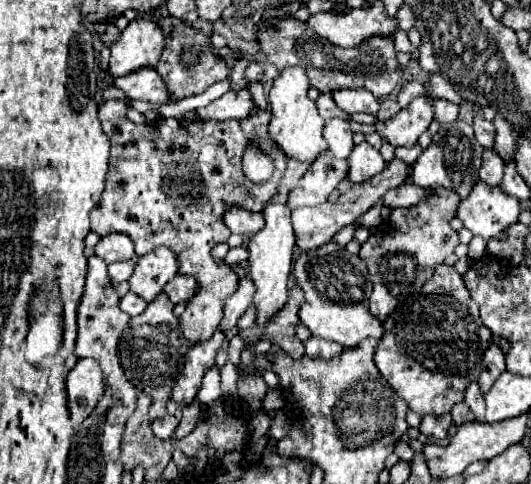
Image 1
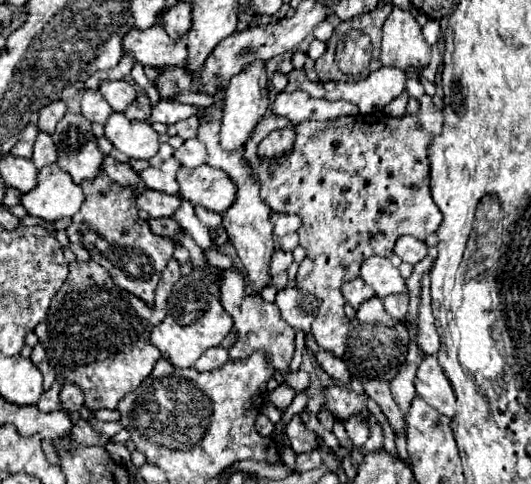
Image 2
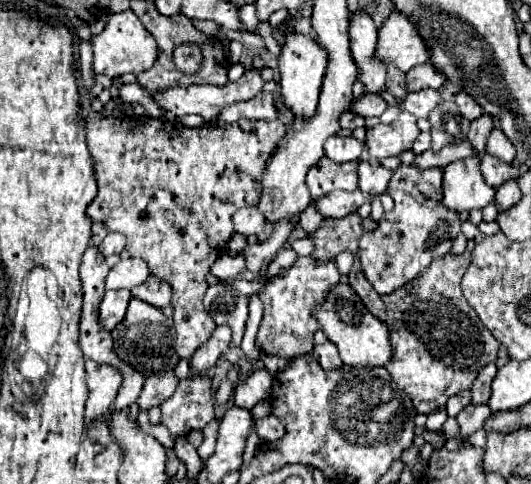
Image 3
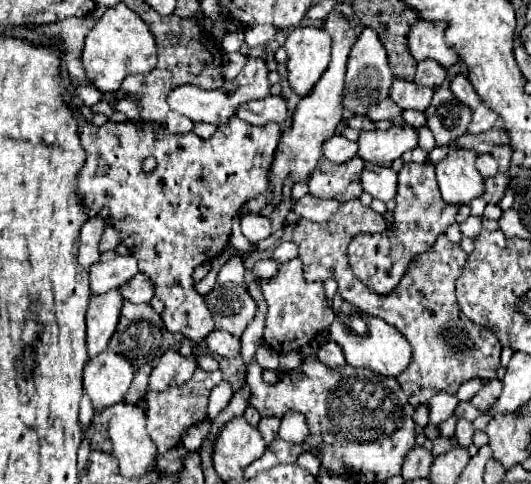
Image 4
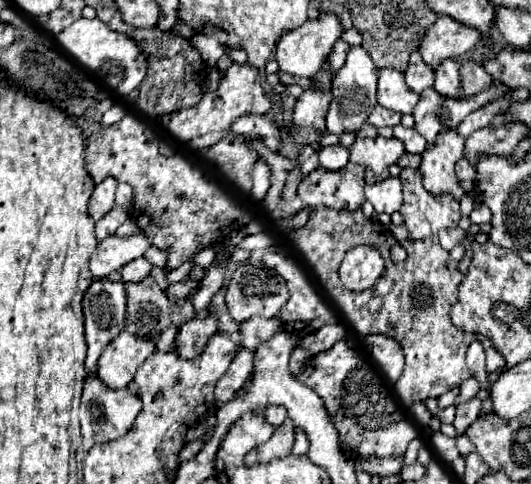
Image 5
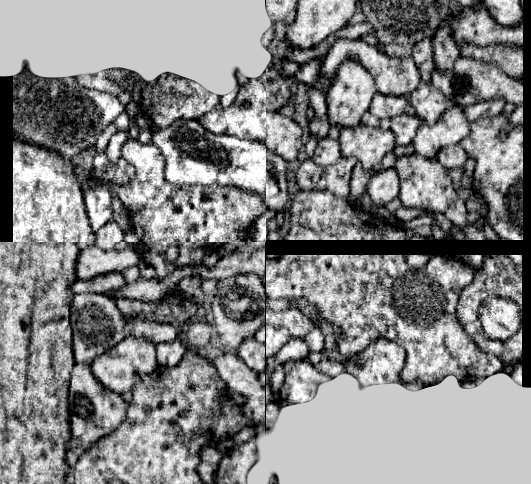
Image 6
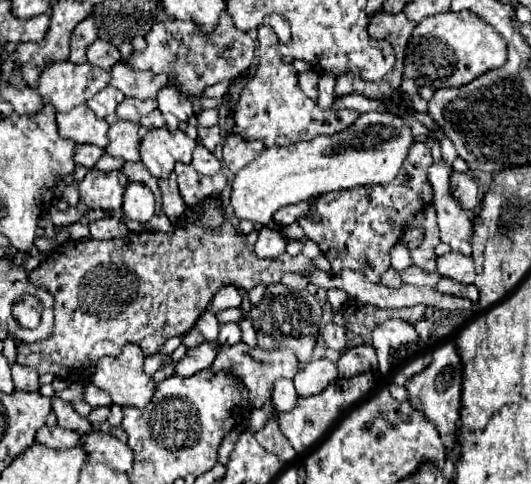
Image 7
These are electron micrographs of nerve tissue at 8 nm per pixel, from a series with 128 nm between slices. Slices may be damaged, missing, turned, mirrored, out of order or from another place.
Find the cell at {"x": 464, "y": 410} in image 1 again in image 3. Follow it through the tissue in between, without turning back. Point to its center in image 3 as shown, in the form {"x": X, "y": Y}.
{"x": 455, "y": 406}

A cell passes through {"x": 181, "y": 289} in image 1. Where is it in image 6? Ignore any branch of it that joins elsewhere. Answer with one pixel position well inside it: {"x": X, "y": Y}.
{"x": 107, "y": 284}

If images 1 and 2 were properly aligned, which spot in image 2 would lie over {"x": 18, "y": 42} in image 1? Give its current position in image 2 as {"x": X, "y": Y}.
{"x": 505, "y": 38}

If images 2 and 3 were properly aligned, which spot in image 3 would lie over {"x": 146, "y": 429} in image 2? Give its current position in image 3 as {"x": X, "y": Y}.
{"x": 390, "y": 431}

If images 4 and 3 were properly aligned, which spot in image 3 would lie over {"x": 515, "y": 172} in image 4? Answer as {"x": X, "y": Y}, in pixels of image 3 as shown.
{"x": 515, "y": 172}

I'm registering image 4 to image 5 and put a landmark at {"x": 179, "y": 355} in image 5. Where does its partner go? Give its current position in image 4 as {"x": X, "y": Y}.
{"x": 174, "y": 371}

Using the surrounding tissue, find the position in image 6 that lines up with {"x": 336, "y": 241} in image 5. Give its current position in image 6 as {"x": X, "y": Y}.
{"x": 329, "y": 230}

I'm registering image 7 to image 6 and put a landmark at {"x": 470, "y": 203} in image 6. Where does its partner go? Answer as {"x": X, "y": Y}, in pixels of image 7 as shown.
{"x": 55, "y": 208}

